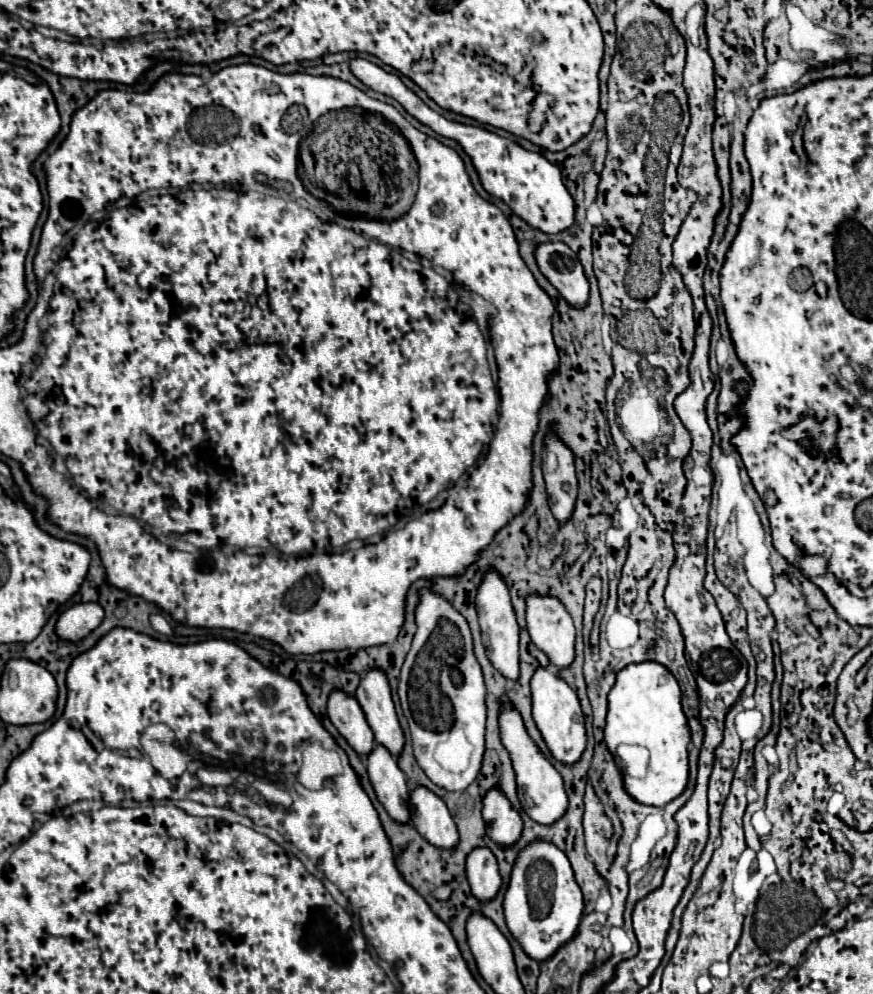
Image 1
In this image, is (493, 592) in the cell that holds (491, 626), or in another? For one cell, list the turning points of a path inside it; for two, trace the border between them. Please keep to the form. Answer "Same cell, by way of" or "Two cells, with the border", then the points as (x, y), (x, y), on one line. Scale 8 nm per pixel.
Same cell, by way of (493, 609)

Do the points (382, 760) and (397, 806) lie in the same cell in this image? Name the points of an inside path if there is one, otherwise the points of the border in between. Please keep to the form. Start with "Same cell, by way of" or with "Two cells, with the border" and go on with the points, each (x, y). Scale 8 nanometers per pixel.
Same cell, by way of (394, 799)

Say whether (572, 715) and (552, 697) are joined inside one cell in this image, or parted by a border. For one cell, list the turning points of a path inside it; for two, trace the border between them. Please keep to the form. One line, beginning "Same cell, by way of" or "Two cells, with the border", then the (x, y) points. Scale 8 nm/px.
Same cell, by way of (563, 708)

